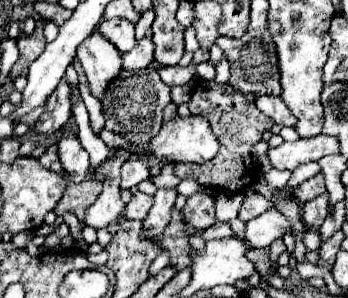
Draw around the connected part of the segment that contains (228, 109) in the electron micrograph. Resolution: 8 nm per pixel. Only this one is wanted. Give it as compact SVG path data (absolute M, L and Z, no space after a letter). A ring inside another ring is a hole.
M202 80L194 88L188 108L194 116L202 116L210 122L212 132L220 142L220 152L208 164L176 164L176 176L194 178L202 186L212 186L218 192L240 192L242 186L252 184L258 178L258 168L252 162L250 148L262 138L266 130L274 126L274 122L256 108L254 96L240 96L240 92L234 92L234 88L232 94L224 94L224 86L220 86L218 82Z

